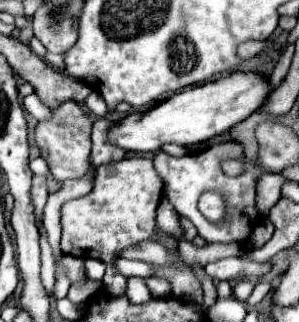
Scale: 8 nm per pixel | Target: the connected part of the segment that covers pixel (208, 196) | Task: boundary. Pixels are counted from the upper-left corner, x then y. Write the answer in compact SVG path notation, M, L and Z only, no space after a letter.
M206 192L200 198L200 212L210 222L222 222L224 220L224 198L216 192Z

